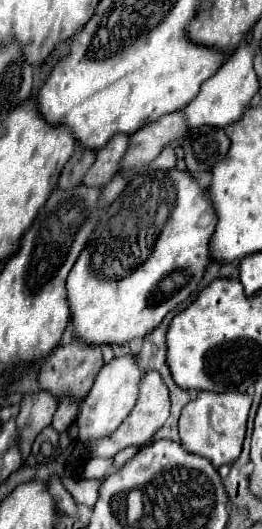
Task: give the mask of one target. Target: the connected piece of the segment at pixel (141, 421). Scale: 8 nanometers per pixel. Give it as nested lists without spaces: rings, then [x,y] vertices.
[[[147,371],[145,373],[145,379],[141,381],[141,387],[139,387],[139,397],[137,397],[137,403],[133,407],[133,411],[129,413],[129,417],[121,423],[121,427],[105,437],[105,439],[99,439],[93,443],[93,447],[89,447],[89,459],[91,457],[115,457],[121,449],[129,447],[129,445],[147,445],[153,435],[163,427],[163,423],[167,421],[169,417],[169,391],[161,379],[161,375],[157,371]]]

